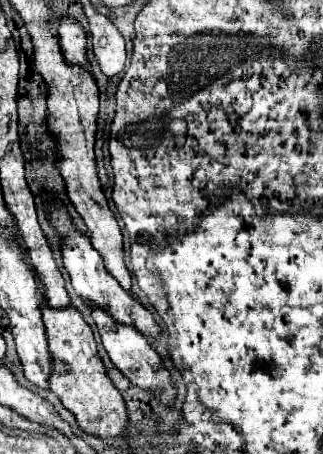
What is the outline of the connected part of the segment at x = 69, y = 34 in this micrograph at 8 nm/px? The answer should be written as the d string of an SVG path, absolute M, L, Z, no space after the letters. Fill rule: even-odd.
M60 16L58 20L58 38L60 48L64 52L64 60L74 66L82 66L88 70L88 46L86 32L80 22L72 16Z

